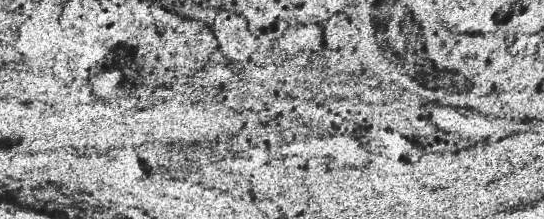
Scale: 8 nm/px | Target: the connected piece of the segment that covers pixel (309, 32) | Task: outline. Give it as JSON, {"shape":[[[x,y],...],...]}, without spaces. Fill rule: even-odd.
{"shape":[[[289,23],[279,31],[277,45],[287,53],[297,53],[303,49],[317,49],[321,43],[321,23]]]}

